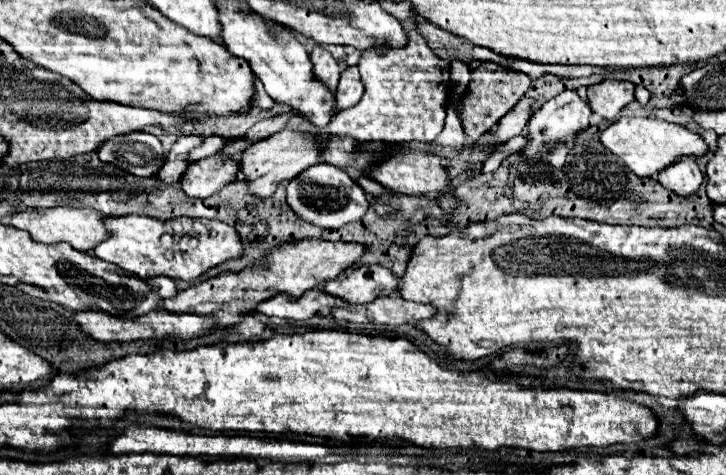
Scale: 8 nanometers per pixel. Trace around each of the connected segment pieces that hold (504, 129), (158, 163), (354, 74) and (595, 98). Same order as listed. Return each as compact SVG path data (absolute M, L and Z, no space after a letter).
M521 100L509 114L505 114L495 128L497 136L491 138L491 142L507 142L513 136L517 136L523 130L523 126L529 122L529 116L531 116L529 104L531 100Z
M131 132L107 140L107 144L99 148L99 158L135 176L155 176L165 162L165 152L153 134Z
M351 66L339 78L339 88L335 92L337 108L339 110L351 108L361 100L361 96L363 96L363 82L361 82L357 66Z
M603 80L601 84L589 86L587 88L589 108L607 120L613 120L621 108L635 100L633 88L635 86L631 82L623 80Z

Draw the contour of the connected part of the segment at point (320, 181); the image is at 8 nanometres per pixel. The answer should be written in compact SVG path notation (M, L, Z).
M323 162L303 170L295 180L287 184L287 204L305 222L325 226L325 228L339 228L349 222L355 222L369 208L369 200L363 188L345 170L335 168L331 164L323 164Z

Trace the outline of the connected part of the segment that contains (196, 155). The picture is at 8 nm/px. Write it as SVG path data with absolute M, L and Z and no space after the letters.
M209 136L205 142L203 142L203 146L199 146L199 148L195 148L195 152L191 152L191 160L195 162L195 160L201 160L201 158L207 158L207 156L211 156L211 154L217 154L217 152L221 152L229 142L231 142L233 138L223 138L223 136Z

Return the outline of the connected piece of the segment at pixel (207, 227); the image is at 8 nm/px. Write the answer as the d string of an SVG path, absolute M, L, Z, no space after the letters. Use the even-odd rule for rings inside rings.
M129 214L129 216L103 218L103 226L109 232L109 236L103 242L99 242L93 252L97 258L117 264L125 272L131 272L141 278L165 274L165 276L181 278L181 280L195 280L205 270L229 258L239 258L243 254L239 236L235 228L231 228L229 224L223 224L219 220L209 220L209 218L195 218L193 222L187 218L185 222L187 224L181 226L181 232L173 232L169 222L161 222L147 216ZM165 232L171 232L175 238L173 246L167 250L159 244L159 236Z

